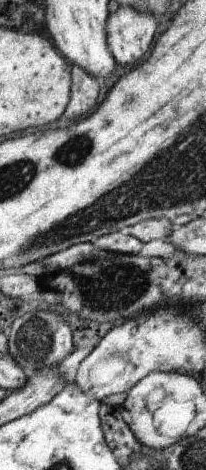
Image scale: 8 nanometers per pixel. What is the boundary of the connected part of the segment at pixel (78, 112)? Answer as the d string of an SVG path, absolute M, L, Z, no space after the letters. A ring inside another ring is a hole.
M75 65L74 86L71 91L71 101L65 115L54 125L60 130L70 128L74 123L94 113L100 97L100 83L98 78L89 75L84 68Z

